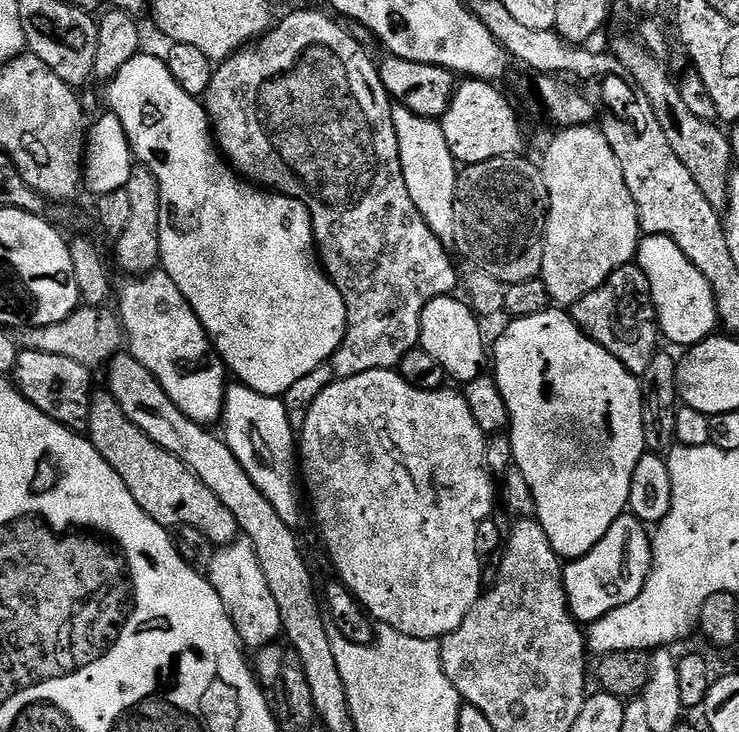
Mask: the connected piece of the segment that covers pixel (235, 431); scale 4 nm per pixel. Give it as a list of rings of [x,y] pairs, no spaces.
[[[236,382],[225,391],[222,438],[230,446],[234,458],[242,462],[242,470],[250,474],[250,482],[266,494],[278,518],[296,526],[300,520],[298,488],[298,436],[286,418],[286,406],[279,396],[267,396]]]

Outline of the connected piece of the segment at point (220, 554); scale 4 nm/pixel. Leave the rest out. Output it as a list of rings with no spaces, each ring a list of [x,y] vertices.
[[[240,536],[232,543],[219,547],[213,553],[206,575],[214,590],[218,591],[222,604],[226,606],[243,646],[257,652],[281,637],[283,628],[278,605],[271,596],[270,586],[263,577],[254,546],[248,539]]]

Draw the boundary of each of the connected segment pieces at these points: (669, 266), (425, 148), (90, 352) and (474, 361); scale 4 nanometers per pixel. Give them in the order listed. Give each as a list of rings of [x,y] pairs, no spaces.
[[[645,235],[639,241],[636,249],[635,263],[640,265],[640,269],[644,271],[650,282],[652,304],[656,308],[656,322],[663,339],[665,336],[670,343],[681,344],[682,349],[688,350],[717,331],[716,303],[710,282],[706,282],[706,278],[700,273],[698,266],[694,266],[690,262],[690,258],[686,258],[686,254],[682,254],[682,250],[678,250],[678,246],[673,240],[665,236]]]
[[[396,106],[392,109],[392,131],[399,179],[406,182],[406,190],[426,226],[430,226],[430,230],[445,246],[451,245],[454,238],[454,194],[458,165],[450,154],[450,146],[446,146],[446,134],[442,134],[440,121],[422,118],[409,108]]]
[[[81,306],[76,308],[62,322],[54,322],[50,326],[38,326],[37,328],[23,329],[23,351],[41,352],[42,354],[58,354],[62,358],[71,358],[81,366],[89,370],[103,369],[111,361],[112,357],[121,355],[126,344],[124,325],[111,307],[90,308]]]
[[[452,294],[435,296],[422,310],[419,347],[424,348],[426,354],[431,354],[438,361],[438,366],[442,366],[445,377],[452,379],[453,376],[454,379],[460,380],[461,385],[466,385],[474,382],[474,378],[485,375],[484,359],[487,358],[488,352],[484,349],[484,332],[480,329],[481,321],[463,299],[455,300],[456,298]]]

